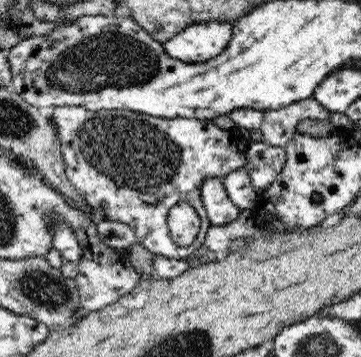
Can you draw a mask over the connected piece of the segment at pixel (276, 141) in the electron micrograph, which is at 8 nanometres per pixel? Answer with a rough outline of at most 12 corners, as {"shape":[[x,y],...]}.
{"shape":[[313,97],[262,111],[263,141],[285,147],[305,119],[328,120]]}

